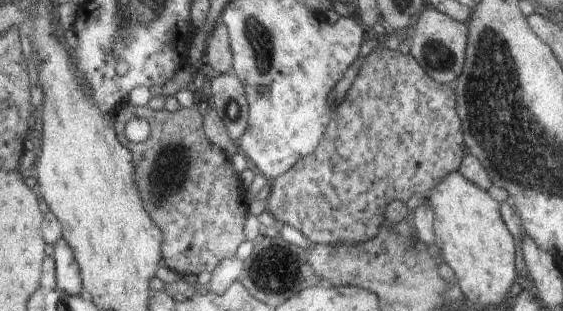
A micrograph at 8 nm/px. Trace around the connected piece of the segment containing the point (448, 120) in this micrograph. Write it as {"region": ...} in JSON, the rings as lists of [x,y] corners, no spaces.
{"region":[[[377,47],[365,56],[365,61],[361,65],[353,81],[353,85],[344,96],[343,102],[332,112],[331,123],[325,129],[325,139],[315,147],[313,153],[309,153],[303,159],[299,159],[289,171],[286,171],[281,177],[274,178],[271,184],[271,192],[266,201],[266,209],[278,225],[287,223],[300,231],[312,243],[363,243],[373,239],[379,233],[379,227],[386,219],[386,207],[392,201],[401,201],[404,204],[413,197],[413,195],[425,195],[427,199],[431,198],[433,187],[445,179],[445,175],[456,171],[461,167],[461,161],[467,155],[464,151],[465,141],[463,141],[463,131],[461,131],[461,119],[455,113],[455,93],[449,89],[449,85],[433,81],[425,71],[419,67],[417,61],[411,54],[404,55],[399,50],[389,50],[385,47]]]}

